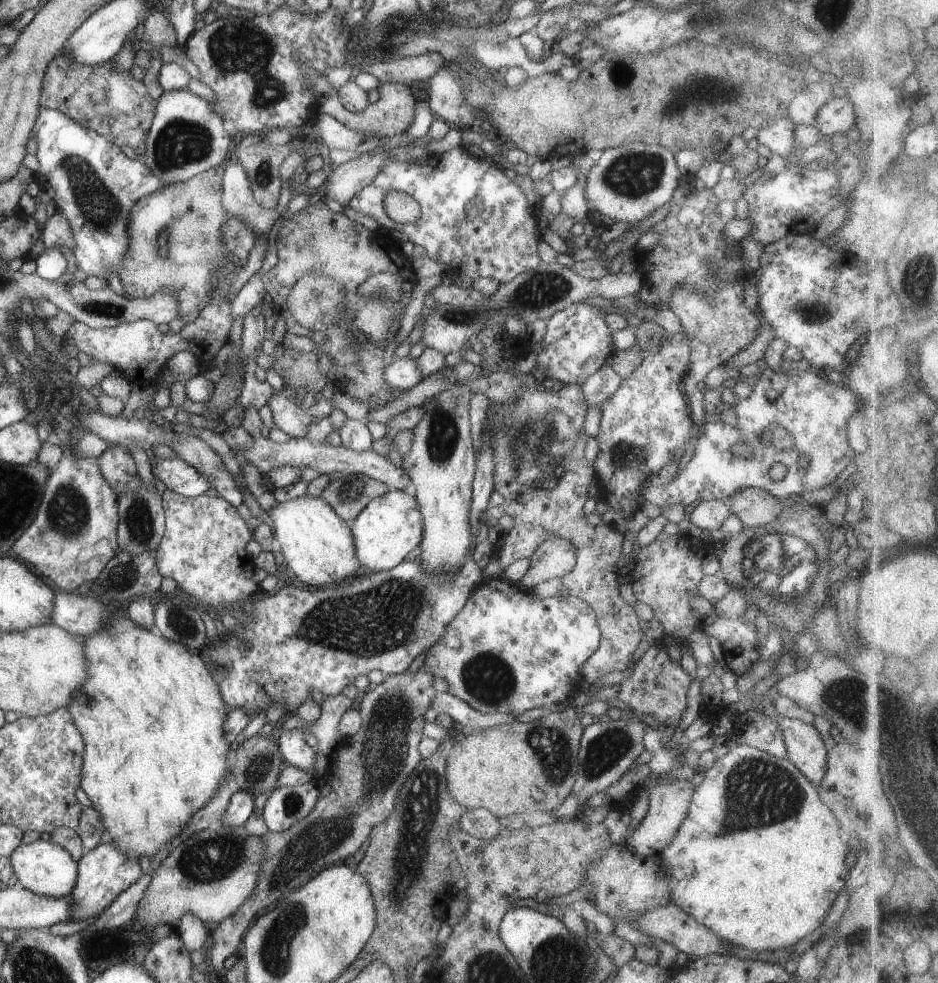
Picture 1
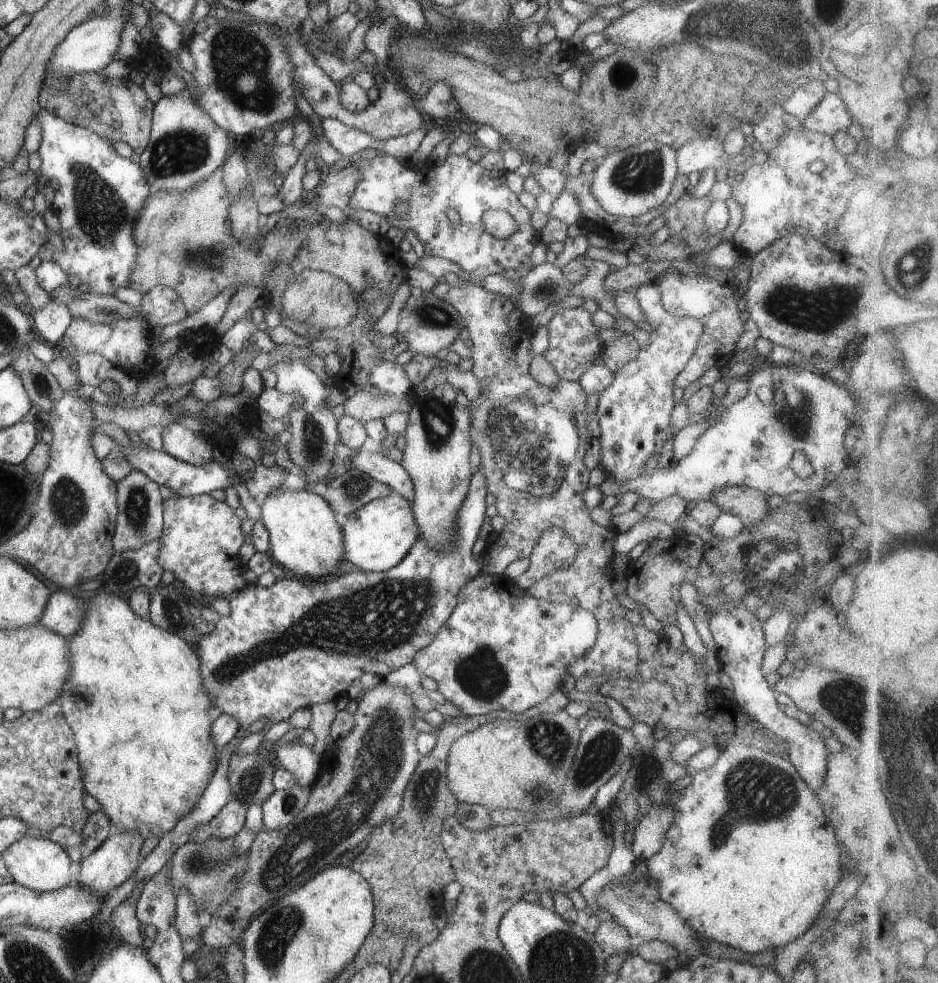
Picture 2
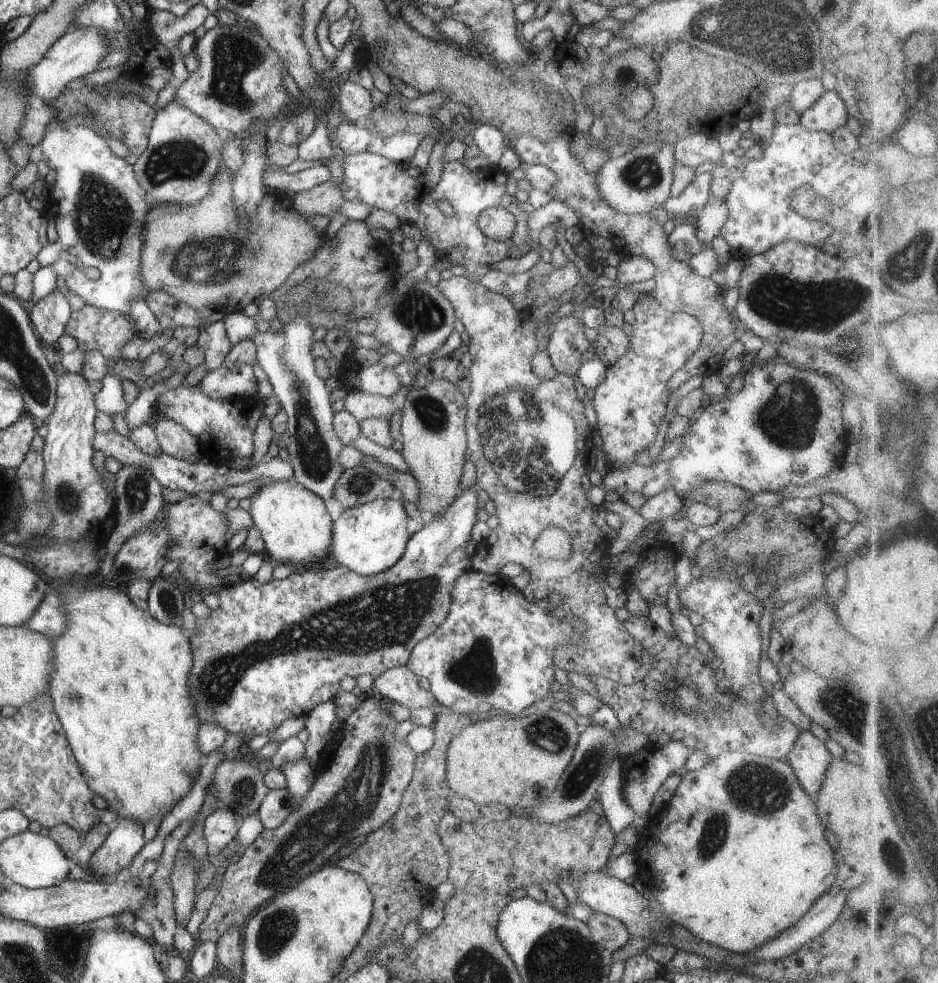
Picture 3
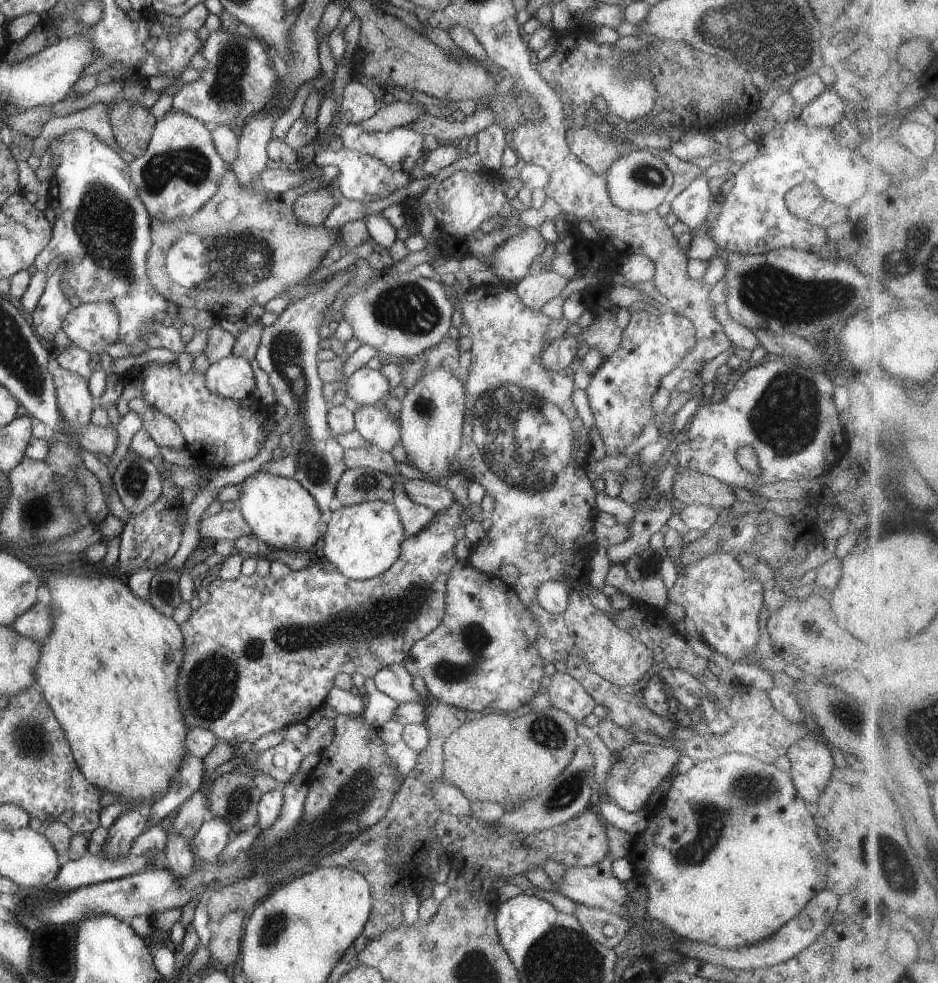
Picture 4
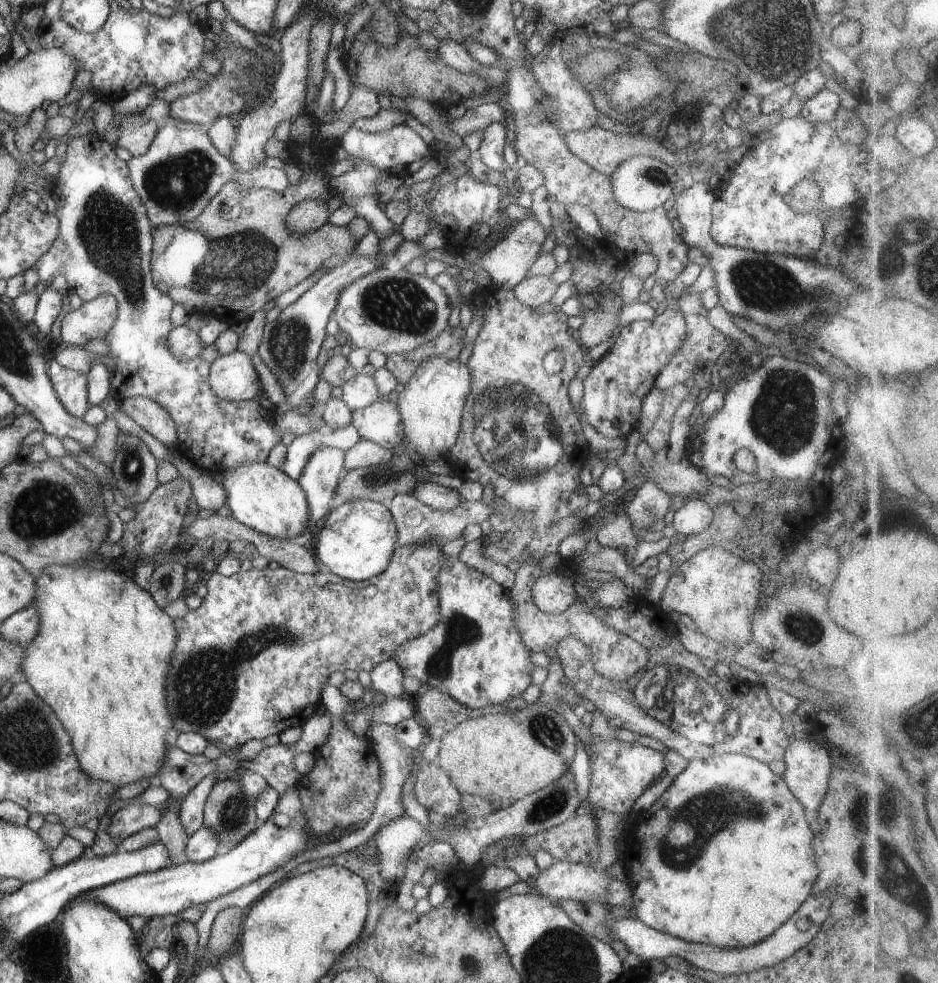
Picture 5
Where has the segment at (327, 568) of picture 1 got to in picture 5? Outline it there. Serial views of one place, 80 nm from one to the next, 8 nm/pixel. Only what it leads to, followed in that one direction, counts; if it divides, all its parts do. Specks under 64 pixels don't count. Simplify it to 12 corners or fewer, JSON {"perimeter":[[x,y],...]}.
{"perimeter":[[268,463],[223,472],[231,514],[267,537],[307,544],[309,502]]}

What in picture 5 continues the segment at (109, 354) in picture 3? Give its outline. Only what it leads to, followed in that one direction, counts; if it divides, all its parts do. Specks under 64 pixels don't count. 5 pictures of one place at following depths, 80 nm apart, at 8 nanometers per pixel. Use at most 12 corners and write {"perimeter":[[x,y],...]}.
{"perimeter":[[102,294],[68,309],[62,345],[84,349],[115,325],[118,301]]}

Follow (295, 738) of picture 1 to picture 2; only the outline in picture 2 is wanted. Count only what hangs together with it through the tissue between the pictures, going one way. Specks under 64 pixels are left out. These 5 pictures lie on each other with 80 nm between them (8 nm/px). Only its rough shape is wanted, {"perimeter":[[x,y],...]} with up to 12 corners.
{"perimeter":[[300,742],[282,744],[277,766],[296,776],[296,786],[311,788],[320,757]]}

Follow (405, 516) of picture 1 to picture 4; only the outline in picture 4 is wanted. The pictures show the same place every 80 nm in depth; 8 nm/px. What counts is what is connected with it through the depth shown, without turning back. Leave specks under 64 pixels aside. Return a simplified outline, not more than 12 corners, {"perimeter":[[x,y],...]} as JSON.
{"perimeter":[[391,500],[342,506],[324,526],[318,559],[371,579],[406,538]]}

